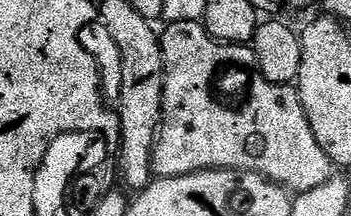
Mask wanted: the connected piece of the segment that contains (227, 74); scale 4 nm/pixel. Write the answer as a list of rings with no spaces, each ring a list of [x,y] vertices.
[[[193,20],[192,22],[169,22],[166,29],[161,29],[160,43],[164,58],[164,94],[162,95],[162,125],[158,128],[158,138],[154,141],[154,153],[151,166],[154,176],[183,176],[193,172],[203,172],[209,168],[241,168],[248,172],[258,172],[267,176],[275,184],[282,185],[291,193],[307,192],[320,186],[325,180],[331,179],[332,165],[328,154],[320,150],[320,142],[316,142],[316,134],[312,134],[312,126],[308,126],[308,114],[304,114],[304,106],[300,102],[297,87],[288,84],[273,84],[262,76],[258,68],[258,59],[250,44],[226,44],[223,40],[213,40],[208,34],[205,24]]]

